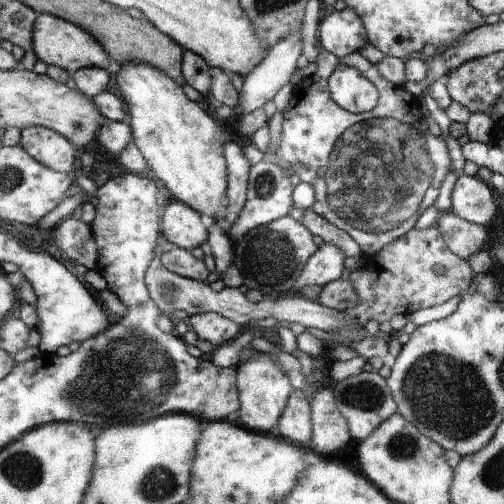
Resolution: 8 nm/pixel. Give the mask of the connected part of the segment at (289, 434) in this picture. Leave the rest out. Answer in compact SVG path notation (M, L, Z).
M296 389L287 402L286 412L275 433L287 442L310 446L312 438L311 408L309 397L305 392Z

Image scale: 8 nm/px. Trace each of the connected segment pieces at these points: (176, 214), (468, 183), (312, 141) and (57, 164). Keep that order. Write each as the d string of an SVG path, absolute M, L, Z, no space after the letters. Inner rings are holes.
M172 198L172 201L166 204L163 214L164 236L184 250L202 247L210 236L210 232L206 232L204 228L204 222L205 218L198 210L194 210L186 202Z
M463 175L456 179L450 206L456 216L484 227L495 219L494 194L488 183L477 175Z
M321 49L319 55L313 57L317 70L311 76L303 78L292 88L289 104L281 112L283 118L283 136L277 160L284 162L297 182L308 182L315 192L312 210L347 232L360 247L366 257L404 236L427 208L430 208L439 195L439 188L444 182L448 170L452 170L452 150L446 147L446 141L440 136L432 135L428 122L422 114L424 102L403 86L388 82L376 64L370 63L360 52L349 54L346 58L338 58L332 51ZM340 64L352 66L362 72L378 90L378 104L365 113L348 112L330 96L328 78Z
M28 126L20 130L20 146L44 166L64 174L72 172L74 148L72 143L56 131L42 126Z

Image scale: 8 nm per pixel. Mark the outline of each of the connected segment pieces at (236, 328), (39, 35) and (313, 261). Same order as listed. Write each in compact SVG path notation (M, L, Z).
M204 312L189 316L186 319L188 329L196 332L198 338L208 340L214 346L226 345L234 340L244 330L232 320L216 312Z
M48 13L38 14L32 44L34 45L36 56L44 64L59 66L70 74L88 66L104 68L104 70L110 68L110 58L106 54L106 48L93 35L88 34L88 31L75 23L69 23L67 19L56 17L55 15Z
M328 242L322 243L307 261L306 268L300 273L293 293L300 293L304 286L316 284L323 287L329 282L340 279L345 259L344 252L338 246L328 244Z

